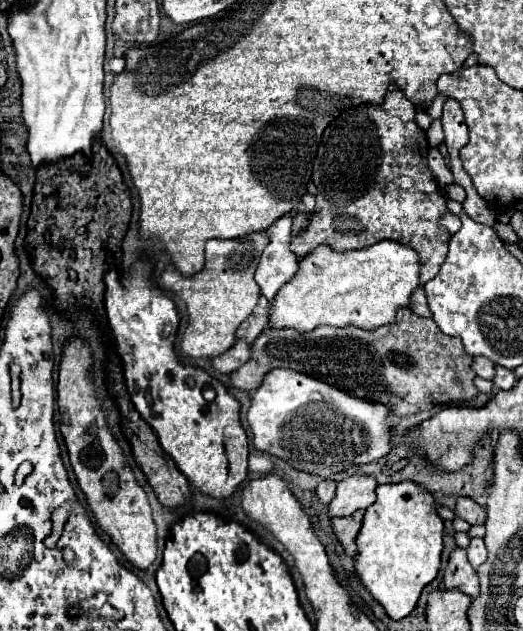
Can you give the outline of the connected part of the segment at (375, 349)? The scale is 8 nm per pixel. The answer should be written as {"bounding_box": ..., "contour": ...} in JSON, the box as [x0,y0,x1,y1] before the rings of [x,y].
{"bounding_box":[231,307,475,415],"contour":[[[403,307],[397,313],[395,325],[385,325],[379,329],[359,329],[353,325],[347,327],[315,327],[311,333],[299,333],[297,329],[265,329],[251,347],[253,355],[247,361],[247,365],[241,365],[237,371],[231,373],[231,383],[237,389],[243,389],[247,393],[253,393],[261,383],[263,377],[275,369],[275,367],[289,367],[299,369],[301,373],[307,373],[311,377],[317,377],[329,385],[335,385],[339,389],[351,391],[357,397],[383,403],[391,409],[393,415],[411,415],[421,411],[431,411],[439,405],[449,405],[453,401],[459,401],[459,397],[467,397],[469,401],[475,397],[475,385],[473,385],[473,371],[471,371],[471,357],[463,351],[463,343],[459,337],[449,337],[445,333],[439,333],[433,319],[425,319],[415,315],[411,309]]]}

